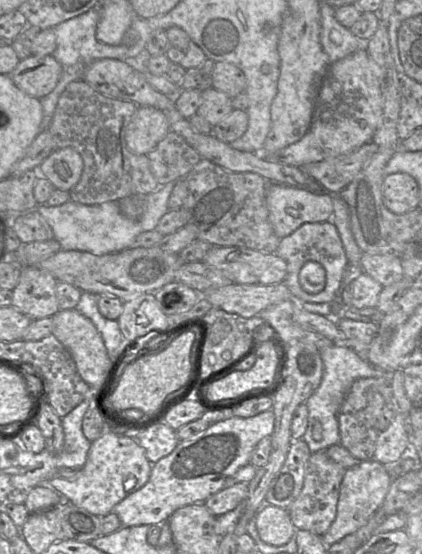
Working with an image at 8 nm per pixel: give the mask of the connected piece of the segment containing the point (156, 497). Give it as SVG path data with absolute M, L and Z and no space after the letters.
M272 409L248 418L233 416L212 424L192 438L179 441L169 455L152 464L145 485L129 494L111 512L116 513L122 527L152 526L166 522L179 508L204 503L213 494L230 486L236 472L250 463L256 444L272 435L274 422Z

